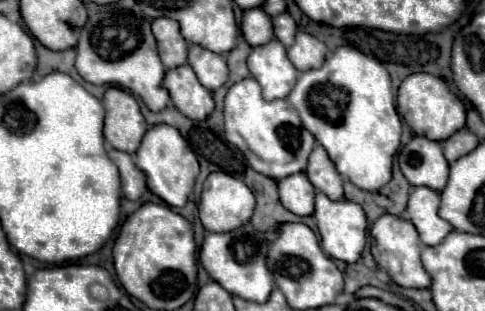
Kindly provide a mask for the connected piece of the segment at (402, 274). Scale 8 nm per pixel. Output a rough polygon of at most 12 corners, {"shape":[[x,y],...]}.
{"shape":[[382,214],[372,256],[402,288],[428,288],[410,220]]}

